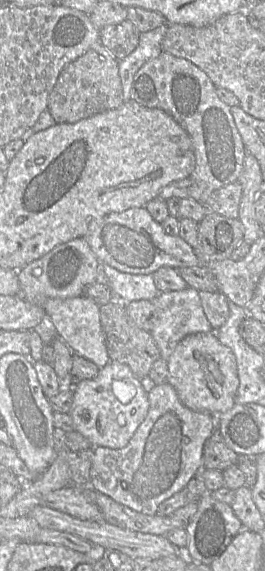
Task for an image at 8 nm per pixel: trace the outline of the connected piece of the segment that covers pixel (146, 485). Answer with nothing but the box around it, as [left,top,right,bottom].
[90,383,216,515]

